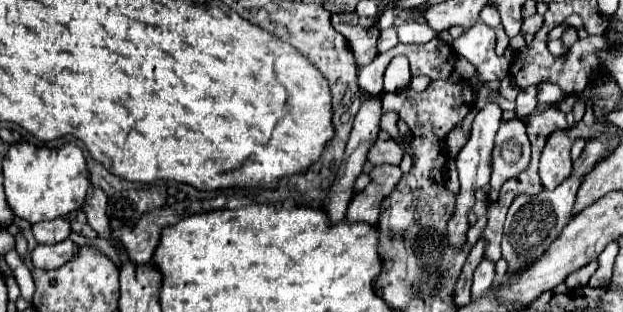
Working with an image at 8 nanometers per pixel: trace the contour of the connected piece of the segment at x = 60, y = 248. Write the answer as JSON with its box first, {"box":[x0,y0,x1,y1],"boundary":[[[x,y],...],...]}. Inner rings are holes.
{"box":[30,238,78,268],"boundary":[[[68,238],[60,244],[38,244],[32,254],[30,254],[30,260],[36,268],[58,268],[62,266],[64,262],[68,262],[74,254],[76,254],[78,246]]]}

